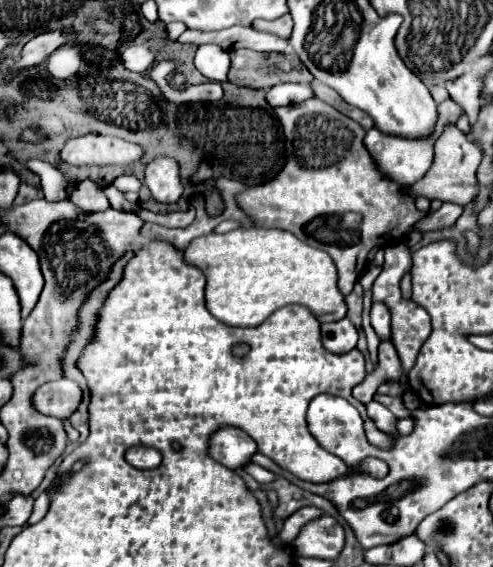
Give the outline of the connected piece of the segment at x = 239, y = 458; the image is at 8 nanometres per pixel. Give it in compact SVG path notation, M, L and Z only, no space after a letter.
M223 426L217 432L213 432L207 448L209 458L217 460L219 464L231 470L243 468L255 452L257 452L255 442L243 430L233 426Z

